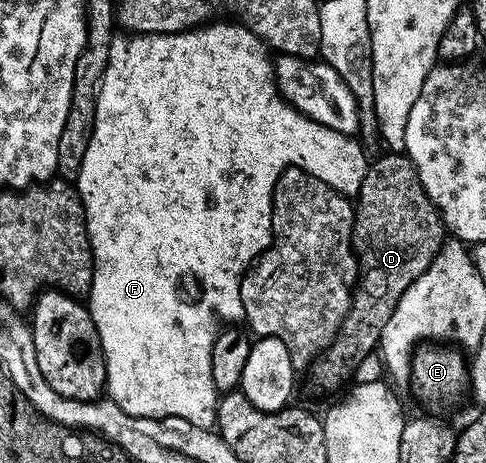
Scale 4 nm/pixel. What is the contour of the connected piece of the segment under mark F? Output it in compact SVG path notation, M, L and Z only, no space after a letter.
M220 21L217 25L212 24L208 23L203 27L186 29L183 33L141 33L139 35L113 36L112 42L110 43L110 59L106 63L106 71L104 72L104 78L98 91L98 107L96 108L96 118L94 119L94 131L90 135L90 147L86 147L86 159L82 159L82 171L74 182L78 190L80 202L84 205L84 214L86 215L86 223L88 224L88 238L92 244L94 275L92 276L92 292L88 294L86 304L89 311L92 312L94 327L98 327L100 346L104 352L106 375L108 376L106 386L107 396L114 403L118 403L118 407L122 407L122 411L126 411L135 417L177 417L178 419L186 419L203 429L212 429L215 426L216 407L218 404L218 391L214 387L214 379L210 375L210 351L214 347L214 339L217 333L220 332L222 326L225 323L239 322L243 318L244 308L242 307L240 284L242 283L244 274L248 272L253 261L272 244L272 192L276 186L276 181L288 169L304 169L310 175L322 179L331 189L338 191L343 197L352 199L359 193L362 187L362 179L366 175L368 168L370 168L370 157L364 154L364 149L356 142L357 138L355 136L339 133L333 129L326 129L321 125L317 125L314 123L314 119L302 115L295 107L289 105L281 97L280 92L276 89L276 76L272 70L273 58L270 56L268 46L264 44L262 39L258 39L258 35L254 35L249 31L247 25L243 23L231 23L232 25L227 25L226 22Z

